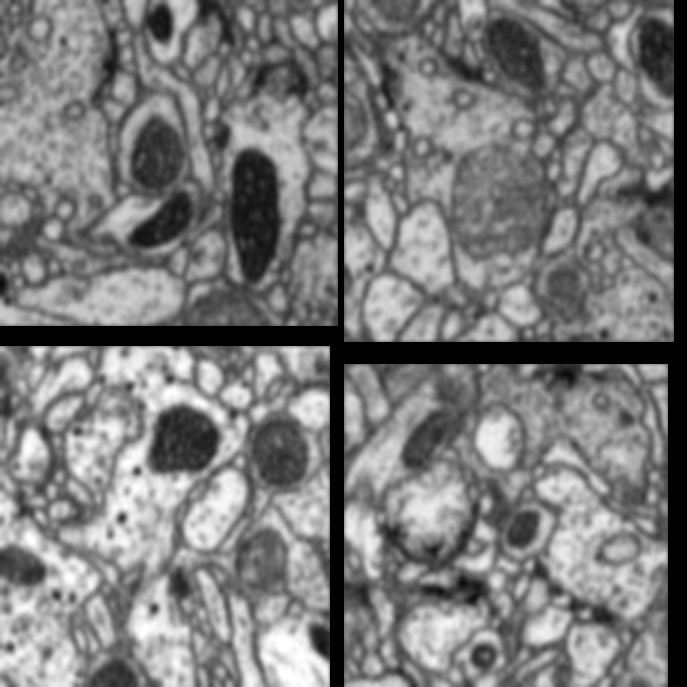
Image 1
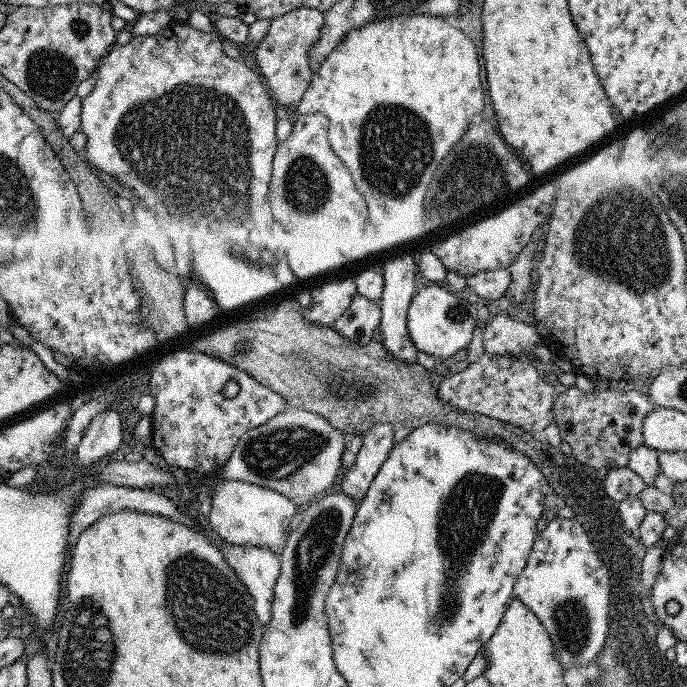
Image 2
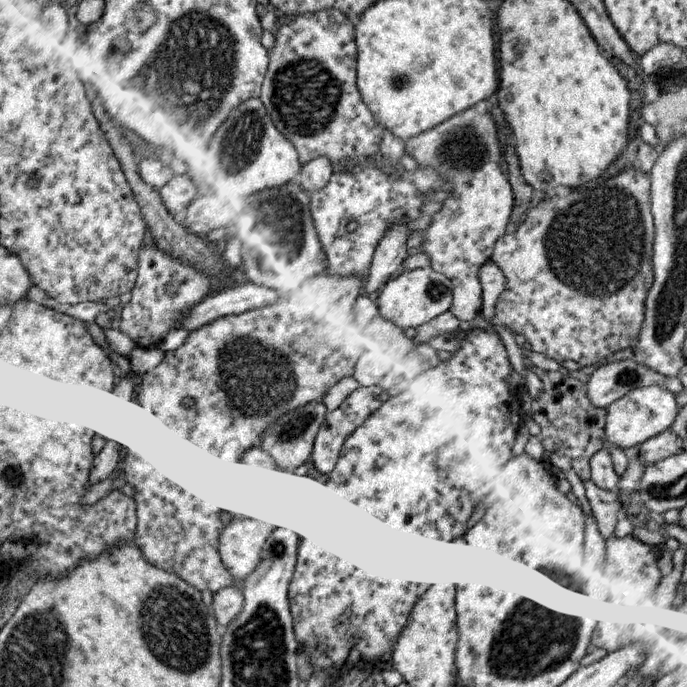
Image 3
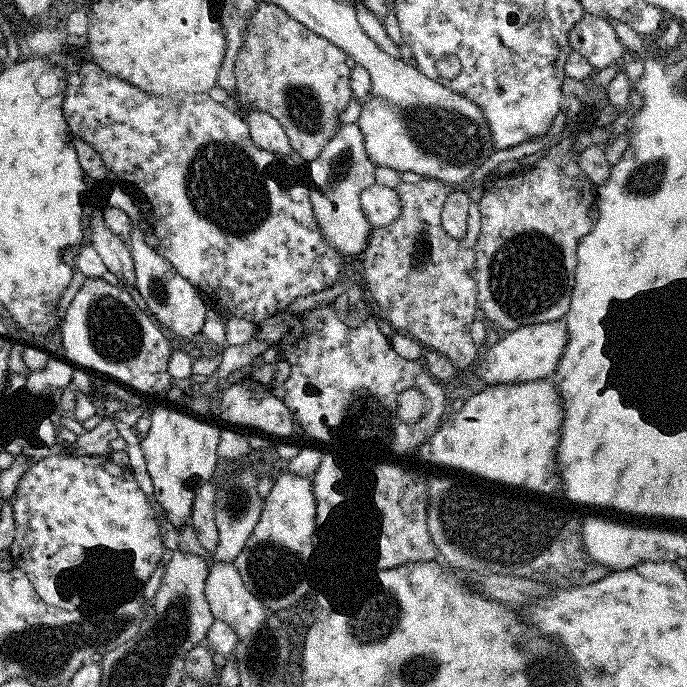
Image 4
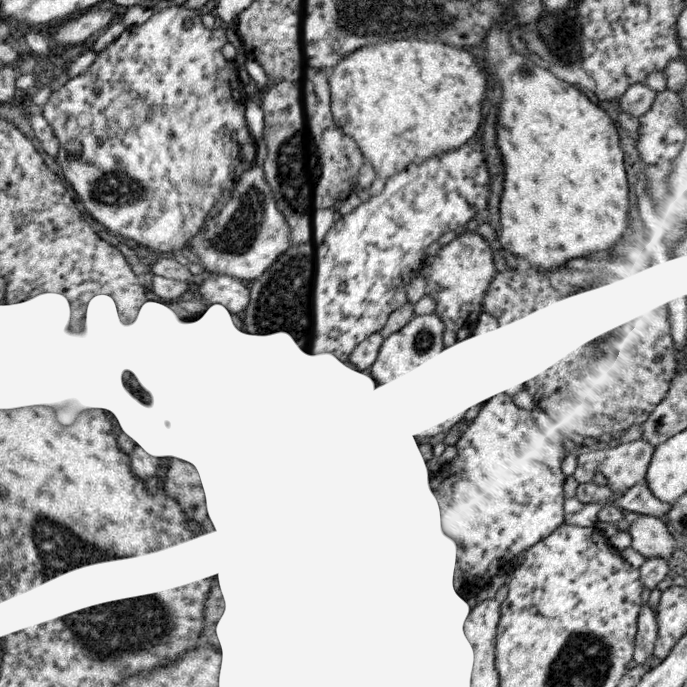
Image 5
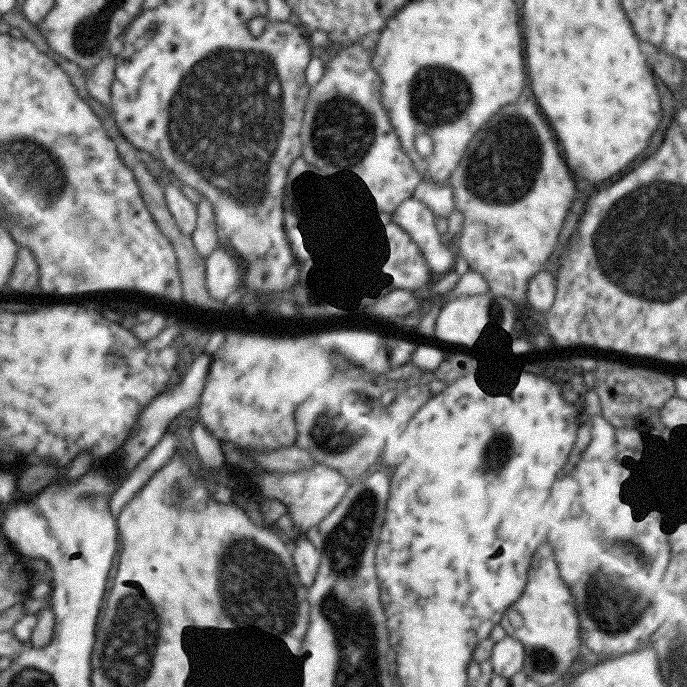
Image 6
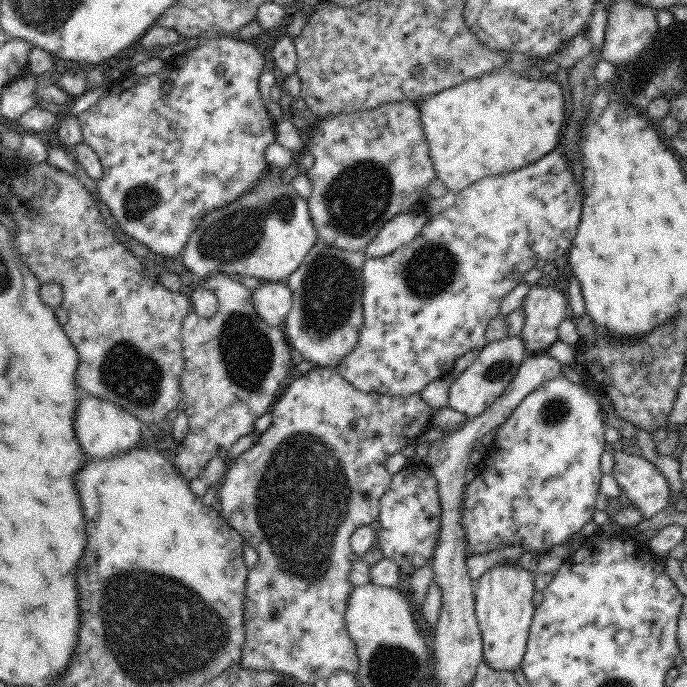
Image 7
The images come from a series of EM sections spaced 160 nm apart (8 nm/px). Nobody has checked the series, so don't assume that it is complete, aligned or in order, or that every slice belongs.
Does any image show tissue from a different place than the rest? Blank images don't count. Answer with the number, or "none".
1

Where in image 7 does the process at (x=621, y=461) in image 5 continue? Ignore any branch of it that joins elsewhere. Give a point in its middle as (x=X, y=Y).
(x=639, y=478)

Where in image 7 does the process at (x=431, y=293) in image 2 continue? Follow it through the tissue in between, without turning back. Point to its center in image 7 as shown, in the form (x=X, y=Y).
(x=477, y=389)

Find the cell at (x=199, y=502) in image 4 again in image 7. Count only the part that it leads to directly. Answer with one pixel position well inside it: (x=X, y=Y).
(x=458, y=647)

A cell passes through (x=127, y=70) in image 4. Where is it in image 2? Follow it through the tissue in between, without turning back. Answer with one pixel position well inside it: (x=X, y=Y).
(x=395, y=95)

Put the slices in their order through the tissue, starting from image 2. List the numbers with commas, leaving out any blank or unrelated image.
2, 6, 3, 5, 7, 4

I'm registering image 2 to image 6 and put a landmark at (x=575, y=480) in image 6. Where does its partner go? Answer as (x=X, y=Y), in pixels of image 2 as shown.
(x=551, y=525)

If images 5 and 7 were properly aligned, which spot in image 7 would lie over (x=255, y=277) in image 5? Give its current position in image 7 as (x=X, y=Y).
(x=289, y=287)

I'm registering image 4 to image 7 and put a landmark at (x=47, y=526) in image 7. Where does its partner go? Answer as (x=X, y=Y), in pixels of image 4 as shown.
(x=623, y=423)

